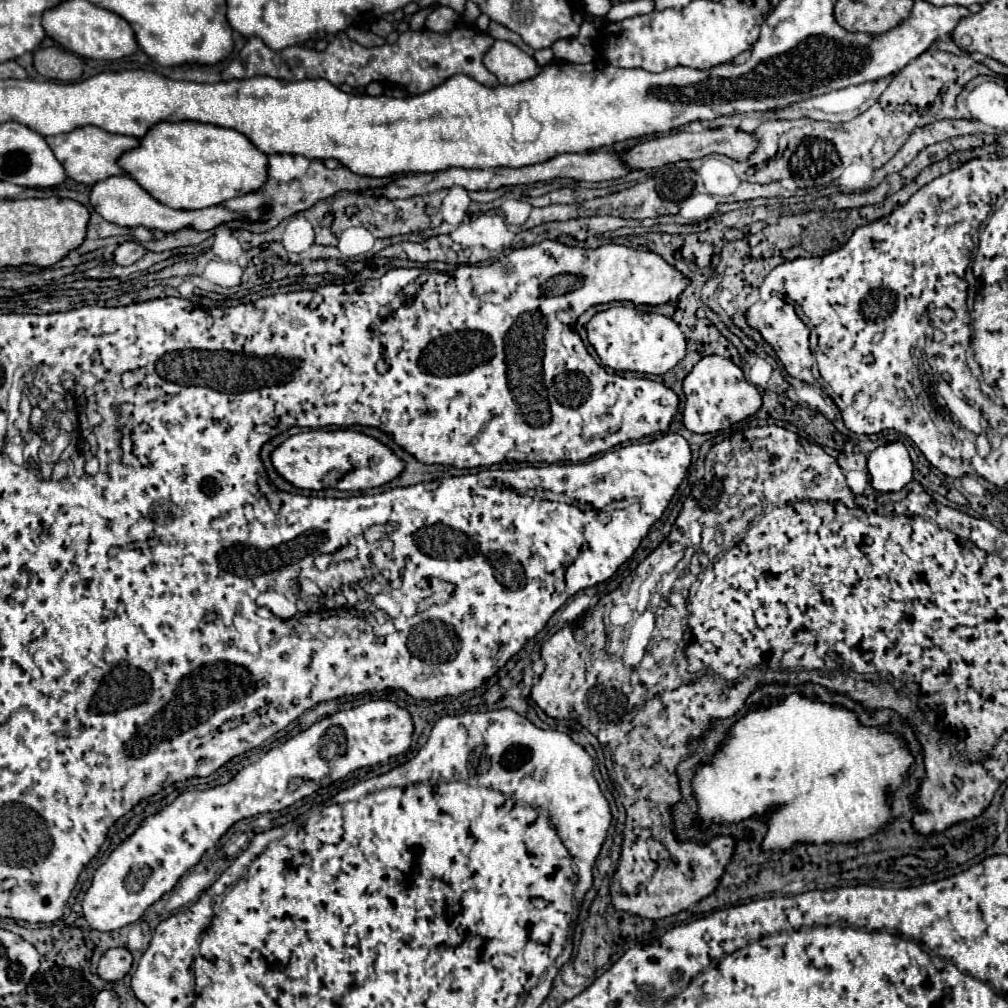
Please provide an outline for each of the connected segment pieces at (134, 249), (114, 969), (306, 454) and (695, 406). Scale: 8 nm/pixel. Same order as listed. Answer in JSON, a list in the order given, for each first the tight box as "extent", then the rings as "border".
[{"extent":[114,242,146,266],"border":[[[124,242],[114,250],[114,262],[118,266],[130,266],[146,254],[144,246],[138,242]]]},{"extent":[98,948,132,982],"border":[[[110,948],[98,962],[98,976],[106,982],[116,982],[130,972],[132,954],[126,948]]]},{"extent":[272,430,404,490],"border":[[[306,430],[284,440],[272,454],[272,466],[290,484],[302,490],[368,490],[394,480],[404,462],[378,440],[354,430]]]},{"extent":[682,356,762,434],"border":[[[718,356],[702,358],[692,368],[692,372],[684,378],[682,390],[686,396],[684,410],[682,410],[682,416],[684,416],[682,422],[690,432],[698,432],[698,434],[724,430],[730,424],[736,424],[736,422],[752,416],[762,406],[760,392],[756,390],[754,384],[746,382],[742,370],[736,364],[732,364],[730,360],[718,358]]]}]

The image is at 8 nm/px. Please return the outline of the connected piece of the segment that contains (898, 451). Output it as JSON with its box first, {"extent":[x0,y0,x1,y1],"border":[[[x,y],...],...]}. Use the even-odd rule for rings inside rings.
{"extent":[868,442,912,492],"border":[[[902,442],[878,446],[868,456],[870,484],[878,492],[898,492],[912,480],[912,462]]]}

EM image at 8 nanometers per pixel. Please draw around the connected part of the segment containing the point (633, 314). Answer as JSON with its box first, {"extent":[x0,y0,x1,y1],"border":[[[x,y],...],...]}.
{"extent":[586,306,686,374],"border":[[[614,306],[598,312],[586,326],[588,342],[594,346],[604,366],[616,372],[666,374],[686,354],[686,338],[672,318],[662,314],[646,314],[628,306]]]}

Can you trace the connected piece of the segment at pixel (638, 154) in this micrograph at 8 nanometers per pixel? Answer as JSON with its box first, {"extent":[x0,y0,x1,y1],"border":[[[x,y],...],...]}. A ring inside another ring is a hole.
{"extent":[624,130,758,168],"border":[[[702,130],[702,132],[672,132],[668,136],[656,136],[642,144],[636,144],[624,154],[624,160],[630,168],[662,168],[666,164],[674,164],[680,160],[698,160],[710,154],[722,154],[732,160],[744,162],[748,160],[758,148],[758,138],[750,132],[742,130]]]}

